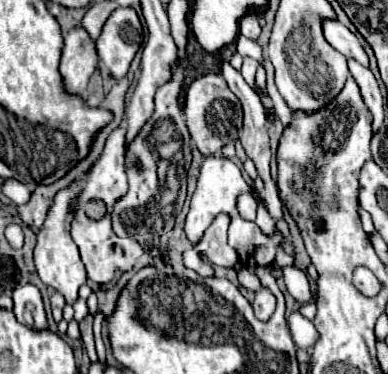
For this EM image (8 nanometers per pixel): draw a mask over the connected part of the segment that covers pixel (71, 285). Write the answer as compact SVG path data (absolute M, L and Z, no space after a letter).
M82 175L68 189L60 191L56 195L56 201L54 201L50 213L48 213L48 225L46 225L44 231L38 233L38 243L36 243L36 249L34 249L34 261L36 261L36 269L38 269L38 275L40 275L42 283L54 287L56 291L60 291L66 297L68 305L74 305L78 301L78 289L88 281L86 267L80 259L76 243L70 237L72 215L68 213L68 205L72 201L72 197L76 197L76 193L80 193L80 189L84 185L84 179L86 179L86 175Z

